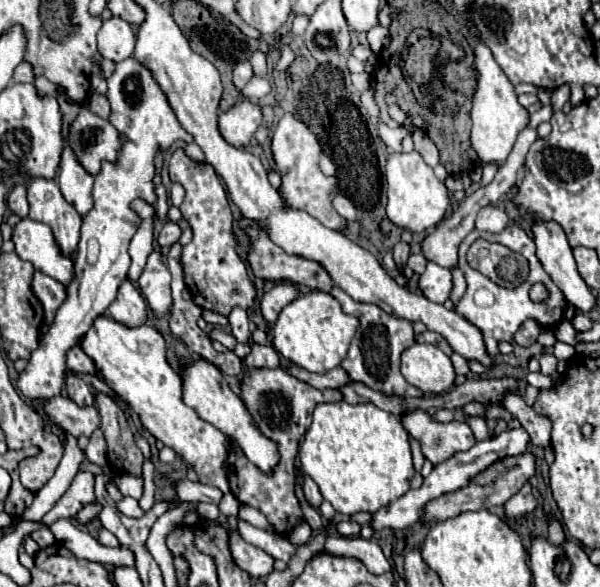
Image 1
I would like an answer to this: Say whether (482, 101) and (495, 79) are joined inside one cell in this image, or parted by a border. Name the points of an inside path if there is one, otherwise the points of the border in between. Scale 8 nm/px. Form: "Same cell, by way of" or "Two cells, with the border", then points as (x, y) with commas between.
Same cell, by way of (489, 92)

